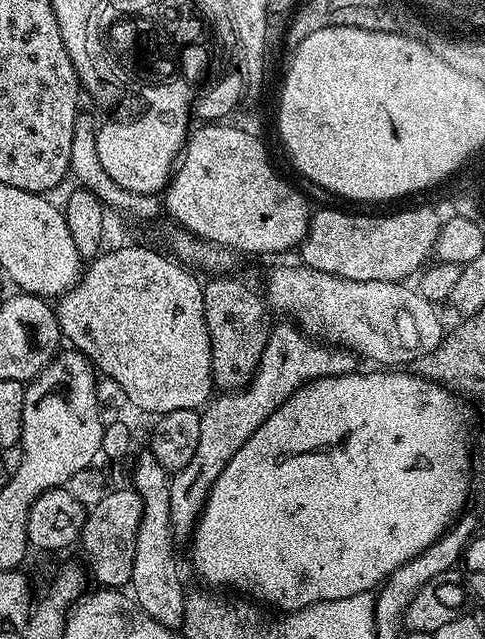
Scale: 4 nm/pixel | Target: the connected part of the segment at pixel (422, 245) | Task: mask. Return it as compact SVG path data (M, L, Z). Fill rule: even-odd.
M326 208L310 217L310 229L300 245L301 263L345 280L402 282L407 279L405 276L413 277L427 263L426 259L431 259L439 227L440 216L430 208L410 208L395 216L353 216Z

